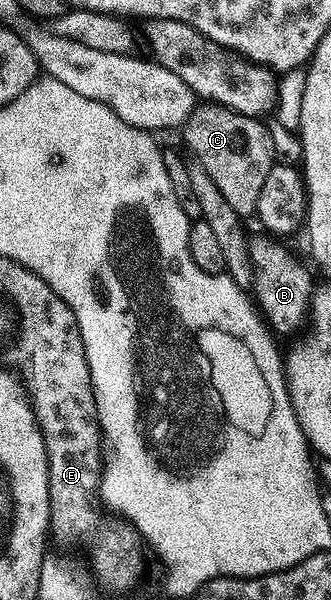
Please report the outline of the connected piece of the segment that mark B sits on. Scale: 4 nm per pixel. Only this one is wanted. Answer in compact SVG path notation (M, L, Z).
M265 234L262 235L257 237L256 240L254 237L250 241L251 265L255 271L253 285L255 296L253 294L253 298L266 327L276 337L278 337L277 335L291 336L300 330L302 324L304 327L310 313L310 302L313 298L311 276L295 257L287 257L285 253L278 252L269 242L270 237Z

